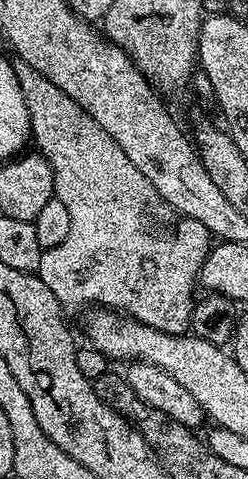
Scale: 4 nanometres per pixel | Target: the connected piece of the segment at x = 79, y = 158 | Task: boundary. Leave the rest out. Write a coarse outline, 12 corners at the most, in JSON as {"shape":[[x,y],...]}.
{"shape":[[48,77],[18,84],[72,229],[59,303],[191,330],[212,236]]}

